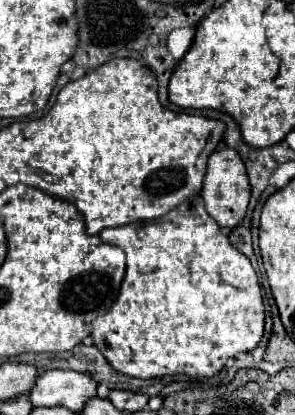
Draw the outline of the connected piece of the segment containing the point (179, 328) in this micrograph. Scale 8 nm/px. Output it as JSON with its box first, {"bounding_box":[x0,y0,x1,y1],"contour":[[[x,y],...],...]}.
{"bounding_box":[92,196,264,378],"contour":[[[200,196],[188,198],[160,220],[106,228],[100,232],[100,238],[108,244],[120,246],[128,258],[120,296],[112,308],[96,320],[92,330],[94,346],[100,348],[112,368],[132,378],[178,374],[210,378],[224,368],[228,358],[238,352],[250,352],[258,346],[264,334],[264,306],[258,278],[250,260],[230,244],[228,236],[206,212]]]}

